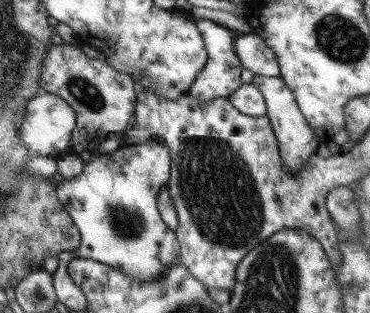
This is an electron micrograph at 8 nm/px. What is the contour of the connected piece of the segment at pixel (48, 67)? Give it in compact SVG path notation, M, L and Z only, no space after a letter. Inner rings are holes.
M75 42L50 45L48 58L45 59L41 71L40 87L42 92L50 92L69 101L73 110L77 112L77 127L70 150L79 153L80 157L84 151L93 152L93 147L86 147L86 123L88 131L120 133L133 121L137 99L135 81L130 75L110 67L106 60L101 61L84 54L80 48L76 48Z

